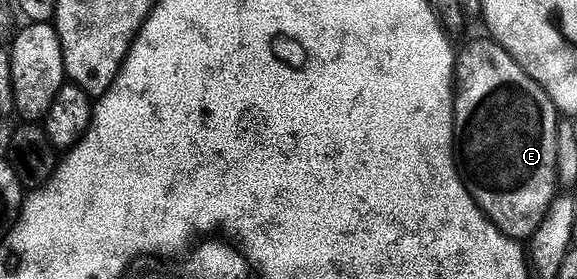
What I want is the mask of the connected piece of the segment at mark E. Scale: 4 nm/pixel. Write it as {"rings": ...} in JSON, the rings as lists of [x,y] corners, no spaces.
{"rings":[[[489,37],[478,39],[475,43],[470,43],[466,48],[459,50],[456,55],[456,94],[454,97],[454,146],[456,148],[456,162],[458,164],[458,174],[462,177],[462,183],[468,189],[468,193],[476,201],[476,205],[492,222],[500,233],[504,233],[509,239],[519,241],[529,241],[540,229],[546,214],[550,212],[550,207],[560,191],[558,181],[558,166],[556,165],[556,133],[560,122],[560,112],[555,107],[554,102],[544,93],[544,89],[524,69],[509,53],[502,48],[499,43],[494,42]]]}

